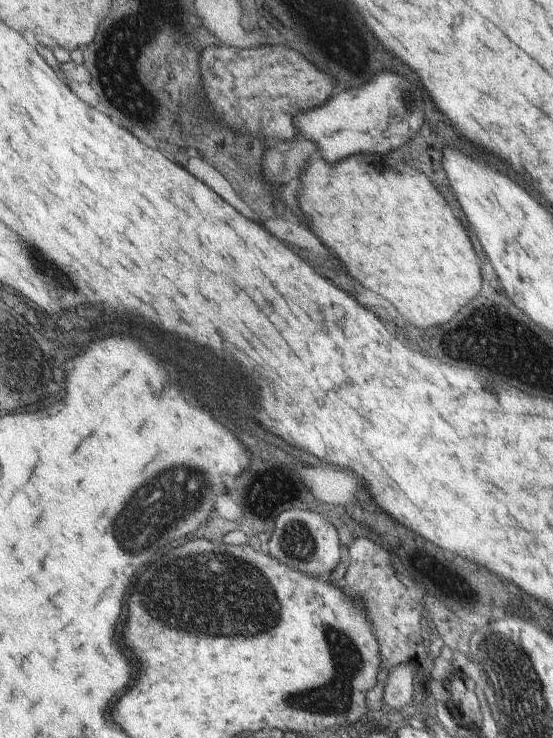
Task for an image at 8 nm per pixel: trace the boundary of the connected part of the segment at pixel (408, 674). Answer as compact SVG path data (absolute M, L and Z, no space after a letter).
M399 665L388 672L384 681L382 702L386 709L403 710L415 695L413 691L414 669L409 665Z

